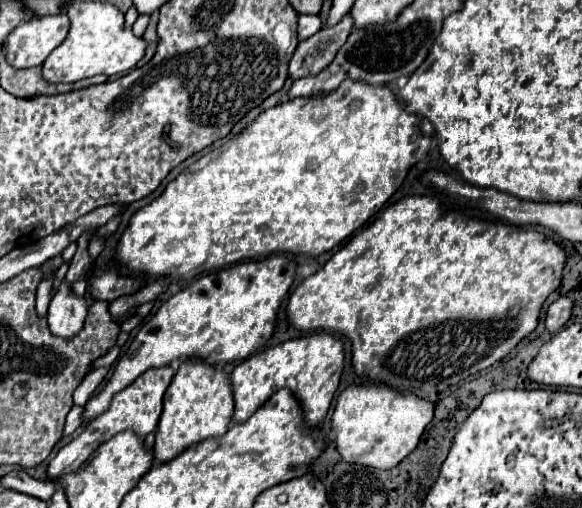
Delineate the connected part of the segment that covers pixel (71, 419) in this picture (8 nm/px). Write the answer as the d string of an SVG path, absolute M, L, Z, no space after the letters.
M72 406L72 410L66 416L66 424L64 424L64 436L70 436L78 426L80 426L80 414L82 414L82 406Z

